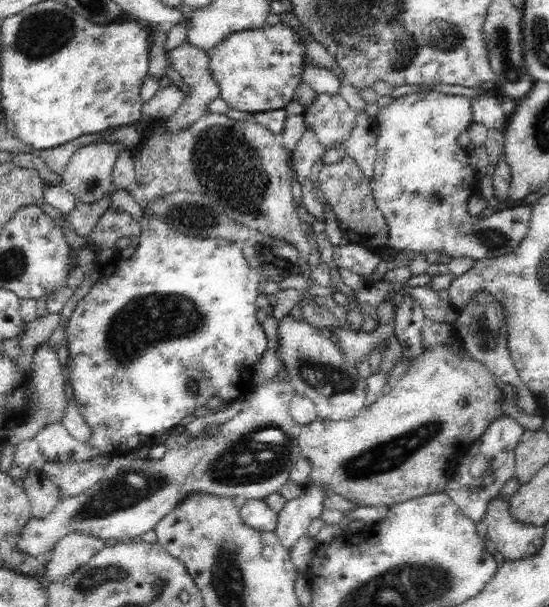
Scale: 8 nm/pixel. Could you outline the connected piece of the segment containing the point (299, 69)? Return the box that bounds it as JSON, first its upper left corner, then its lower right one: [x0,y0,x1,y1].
[209,22,306,113]

